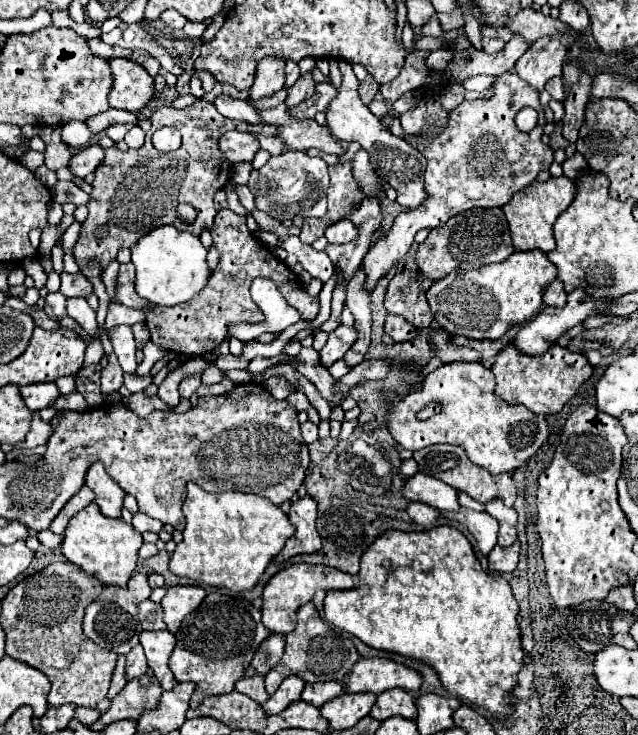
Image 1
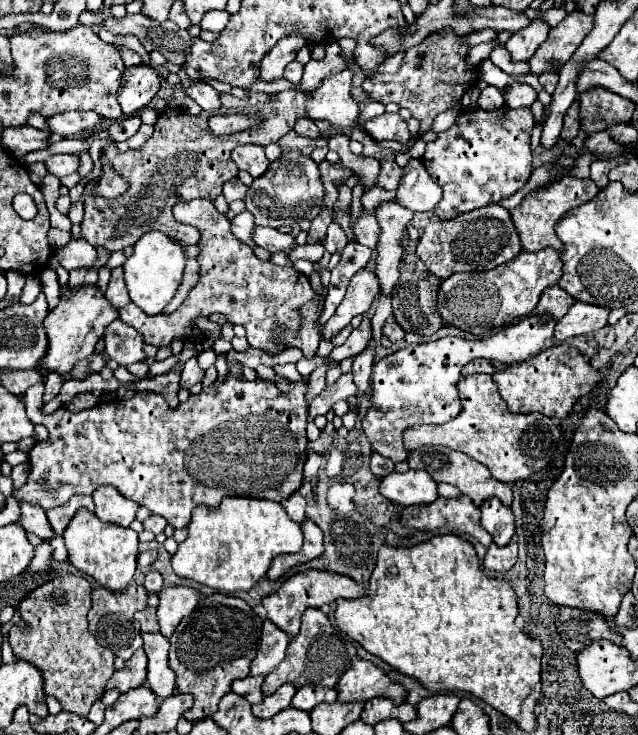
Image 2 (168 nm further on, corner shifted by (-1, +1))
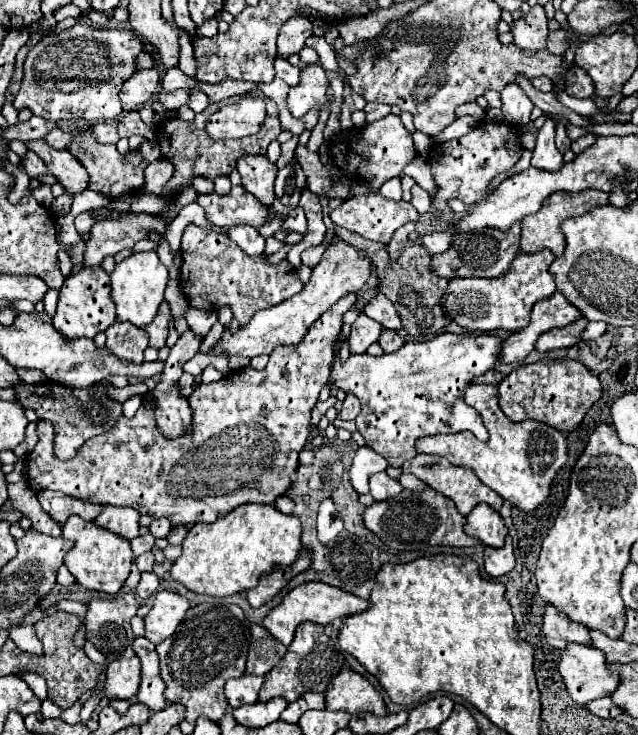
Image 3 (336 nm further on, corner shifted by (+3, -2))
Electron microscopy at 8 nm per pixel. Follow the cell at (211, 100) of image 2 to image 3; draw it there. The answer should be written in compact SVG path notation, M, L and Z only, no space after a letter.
M177 89L177 91L159 91L159 103L163 105L165 111L175 111L183 107L189 101L189 91L187 89Z

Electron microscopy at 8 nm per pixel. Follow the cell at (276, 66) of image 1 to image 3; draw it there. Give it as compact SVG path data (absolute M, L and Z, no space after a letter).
M291 17L279 31L277 51L279 57L289 57L305 47L305 39L311 35L311 21L307 17Z

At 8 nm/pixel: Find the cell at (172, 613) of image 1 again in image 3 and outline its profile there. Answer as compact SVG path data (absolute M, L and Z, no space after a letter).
M171 591L155 593L151 611L145 617L145 637L155 645L165 641L175 633L187 609L189 609L189 601L185 597Z

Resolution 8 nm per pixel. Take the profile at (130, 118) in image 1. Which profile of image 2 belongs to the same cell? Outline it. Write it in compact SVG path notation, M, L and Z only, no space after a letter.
M63 112L59 116L53 116L47 120L51 132L71 138L71 136L83 136L85 132L93 132L101 122L103 116L97 112Z

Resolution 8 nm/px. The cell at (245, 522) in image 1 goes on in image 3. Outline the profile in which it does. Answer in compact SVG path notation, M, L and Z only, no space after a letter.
M243 505L211 525L195 523L185 541L183 553L171 567L171 577L189 591L211 597L227 597L249 591L259 577L269 575L273 567L295 563L301 551L301 521L295 515L283 515L273 505Z

